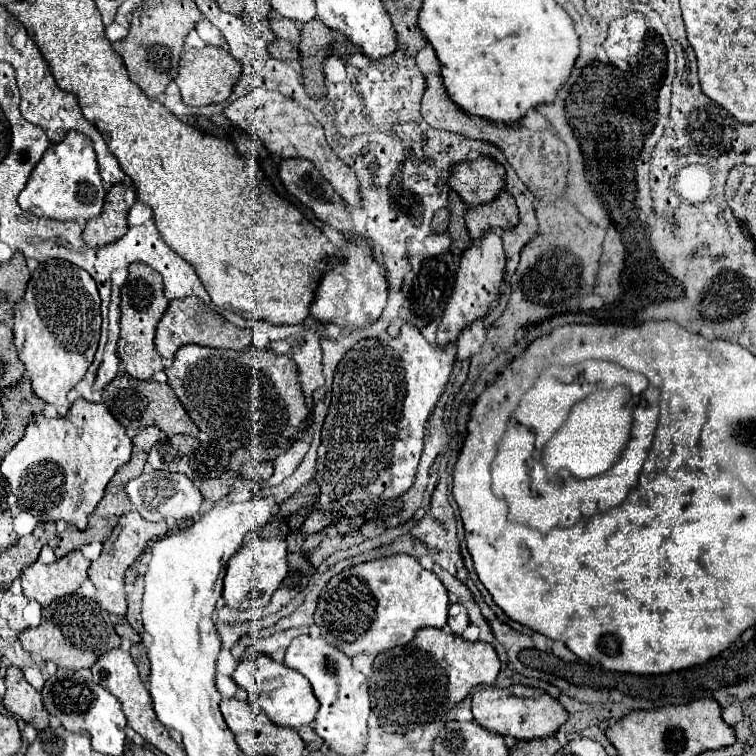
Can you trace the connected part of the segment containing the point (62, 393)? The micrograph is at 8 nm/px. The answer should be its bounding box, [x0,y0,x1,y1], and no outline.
[12,259,100,415]

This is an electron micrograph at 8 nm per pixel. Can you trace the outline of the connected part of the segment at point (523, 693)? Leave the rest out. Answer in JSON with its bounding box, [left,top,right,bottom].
[472,685,568,739]

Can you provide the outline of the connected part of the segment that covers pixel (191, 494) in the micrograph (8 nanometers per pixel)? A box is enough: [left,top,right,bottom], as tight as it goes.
[126,469,204,521]

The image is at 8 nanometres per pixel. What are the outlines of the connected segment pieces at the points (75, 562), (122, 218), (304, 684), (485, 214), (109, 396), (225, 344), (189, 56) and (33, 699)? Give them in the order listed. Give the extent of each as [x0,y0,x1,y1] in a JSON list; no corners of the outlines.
[[20,551,90,607],[82,185,136,247],[232,653,320,729],[466,189,518,239],[102,375,200,437],[156,297,252,359],[176,45,242,107],[4,667,48,731]]

